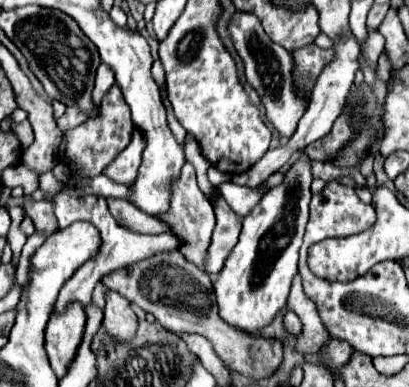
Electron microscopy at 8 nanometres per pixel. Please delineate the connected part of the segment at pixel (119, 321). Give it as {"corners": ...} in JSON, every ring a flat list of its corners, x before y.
{"corners":[[117,291,105,293,105,329,117,341,131,341,137,329,137,317,129,305,129,301]]}

